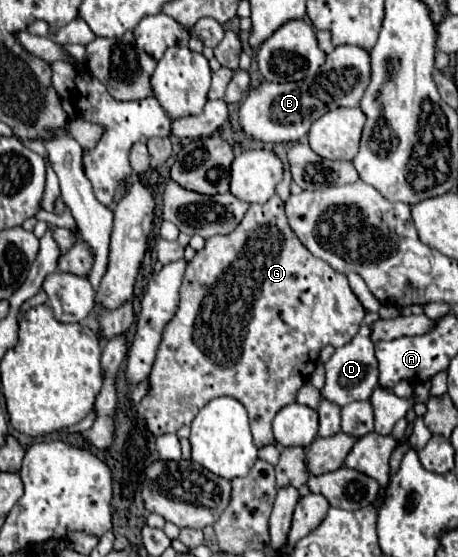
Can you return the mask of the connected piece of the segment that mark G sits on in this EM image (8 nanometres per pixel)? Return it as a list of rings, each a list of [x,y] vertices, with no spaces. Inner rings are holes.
[[[274,195],[270,201],[266,201],[264,205],[250,205],[250,209],[246,211],[242,223],[228,235],[214,235],[206,241],[204,249],[196,251],[194,259],[188,263],[186,267],[186,275],[184,275],[184,281],[182,281],[182,287],[180,287],[180,307],[174,315],[174,319],[166,325],[164,329],[164,337],[162,337],[162,343],[158,347],[158,353],[156,353],[156,361],[154,361],[154,367],[152,367],[152,373],[150,373],[150,393],[140,401],[140,407],[138,413],[144,417],[148,429],[158,437],[158,435],[164,435],[164,433],[176,433],[176,429],[180,429],[182,425],[190,425],[194,421],[194,417],[198,415],[198,411],[214,397],[234,397],[238,399],[248,415],[250,415],[250,425],[252,425],[252,437],[254,437],[254,445],[260,449],[260,447],[266,447],[266,445],[274,445],[276,439],[272,435],[272,419],[274,415],[296,401],[296,393],[298,389],[308,383],[312,371],[316,369],[316,359],[320,355],[320,349],[324,345],[334,345],[334,347],[342,347],[346,343],[350,343],[350,339],[354,339],[354,335],[358,333],[358,327],[364,319],[366,311],[364,307],[360,305],[360,301],[356,299],[356,295],[350,291],[348,287],[348,279],[346,275],[334,271],[328,263],[324,263],[322,259],[310,255],[310,251],[306,251],[306,247],[300,243],[300,239],[294,235],[294,231],[290,231],[290,225],[286,221],[286,213],[284,213],[284,203],[278,195]]]

